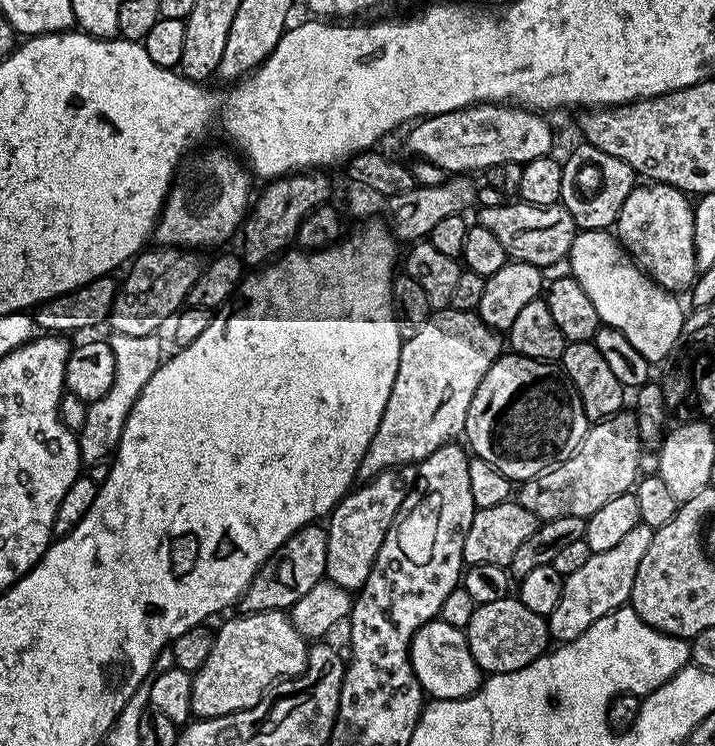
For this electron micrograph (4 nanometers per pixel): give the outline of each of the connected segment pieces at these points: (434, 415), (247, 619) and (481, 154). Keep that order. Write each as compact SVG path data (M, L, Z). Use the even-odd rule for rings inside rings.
M450 306L433 311L426 326L422 326L414 338L404 340L400 345L398 374L394 378L386 410L382 410L382 422L378 422L378 430L360 463L359 479L372 480L387 468L415 465L444 444L453 443L457 439L456 435L459 437L464 431L470 402L482 378L486 378L486 370L490 370L490 366L494 366L494 362L502 355L500 340L502 344L501 333L495 328L487 328L476 312L454 310Z
M283 611L236 614L214 632L214 650L192 678L193 717L213 720L254 706L273 684L295 678L308 661L309 641Z
M507 102L472 104L468 108L459 108L413 123L407 129L408 146L415 157L429 160L445 174L480 174L499 164L525 165L553 151L552 128L540 116L543 115L539 111Z

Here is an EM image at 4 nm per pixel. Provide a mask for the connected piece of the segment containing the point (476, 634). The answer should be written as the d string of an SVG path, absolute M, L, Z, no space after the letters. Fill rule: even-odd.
M511 595L498 598L498 602L478 604L466 635L470 654L474 654L474 662L484 674L522 670L522 666L530 666L530 662L543 656L550 648L547 619L534 614L534 610L522 606L522 602Z

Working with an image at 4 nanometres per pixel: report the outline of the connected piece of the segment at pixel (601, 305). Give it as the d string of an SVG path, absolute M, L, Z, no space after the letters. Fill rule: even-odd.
M608 230L577 231L572 248L568 251L567 263L572 264L571 275L576 277L582 290L586 290L590 302L594 302L594 310L598 310L601 325L626 334L630 346L634 346L634 350L638 350L642 358L646 358L649 362L663 362L670 354L674 342L678 342L678 334L684 325L686 312L685 309L680 309L680 304L676 301L679 299L673 293L660 287L649 273L637 266L628 255L627 248Z

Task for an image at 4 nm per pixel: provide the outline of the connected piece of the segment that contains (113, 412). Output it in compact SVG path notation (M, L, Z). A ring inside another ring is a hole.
M115 334L110 343L114 350L114 386L100 400L91 401L87 405L85 428L78 434L80 442L80 459L85 465L100 460L103 456L111 457L116 451L122 438L122 430L126 426L126 418L146 382L150 382L152 375L160 369L159 335L135 336L134 334Z

